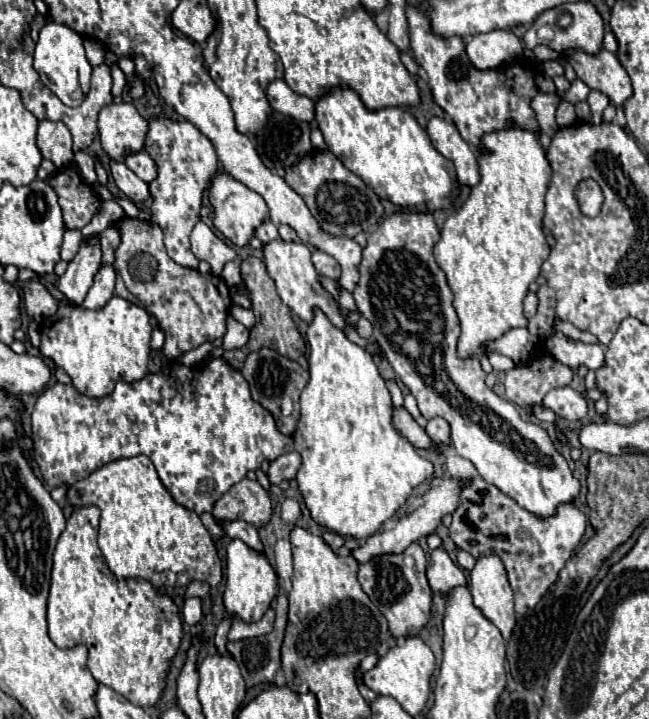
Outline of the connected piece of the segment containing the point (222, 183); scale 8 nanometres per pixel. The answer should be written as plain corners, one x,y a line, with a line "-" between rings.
227,173
215,175
211,179
209,201
211,201
211,207
215,209
215,219
213,219
215,227
237,247
247,247
249,241
255,237
255,229
269,217
269,209
267,209
267,203
263,201
263,197
259,193
251,191
249,187
245,187
243,183
235,181

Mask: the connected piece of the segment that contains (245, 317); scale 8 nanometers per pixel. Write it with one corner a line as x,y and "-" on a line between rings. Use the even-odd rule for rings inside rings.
233,305
233,307
231,307
231,315
233,315
239,323
243,323
247,329
251,329
251,327
255,325
255,317
253,317
253,313
251,313
249,309
241,309
239,305

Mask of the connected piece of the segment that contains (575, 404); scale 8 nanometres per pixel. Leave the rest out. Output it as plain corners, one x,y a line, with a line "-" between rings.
559,387
545,395
543,405
567,421
577,421
587,415
587,399
571,387

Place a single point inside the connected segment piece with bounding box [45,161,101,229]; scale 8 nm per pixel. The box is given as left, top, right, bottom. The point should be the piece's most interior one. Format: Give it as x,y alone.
78,201

